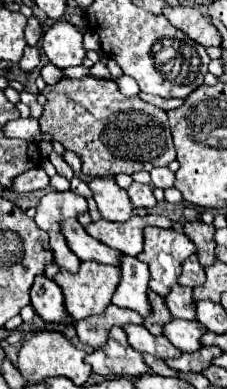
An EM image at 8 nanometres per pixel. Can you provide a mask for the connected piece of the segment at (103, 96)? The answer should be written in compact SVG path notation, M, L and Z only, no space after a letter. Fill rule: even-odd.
M82 77L82 79L60 79L56 85L46 85L42 91L48 103L38 119L42 133L48 133L52 141L60 141L68 151L82 157L82 173L88 177L116 177L120 173L134 175L136 171L152 171L154 167L166 167L176 159L172 133L168 125L166 111L144 103L140 97L126 97L120 93L118 85L110 79Z

